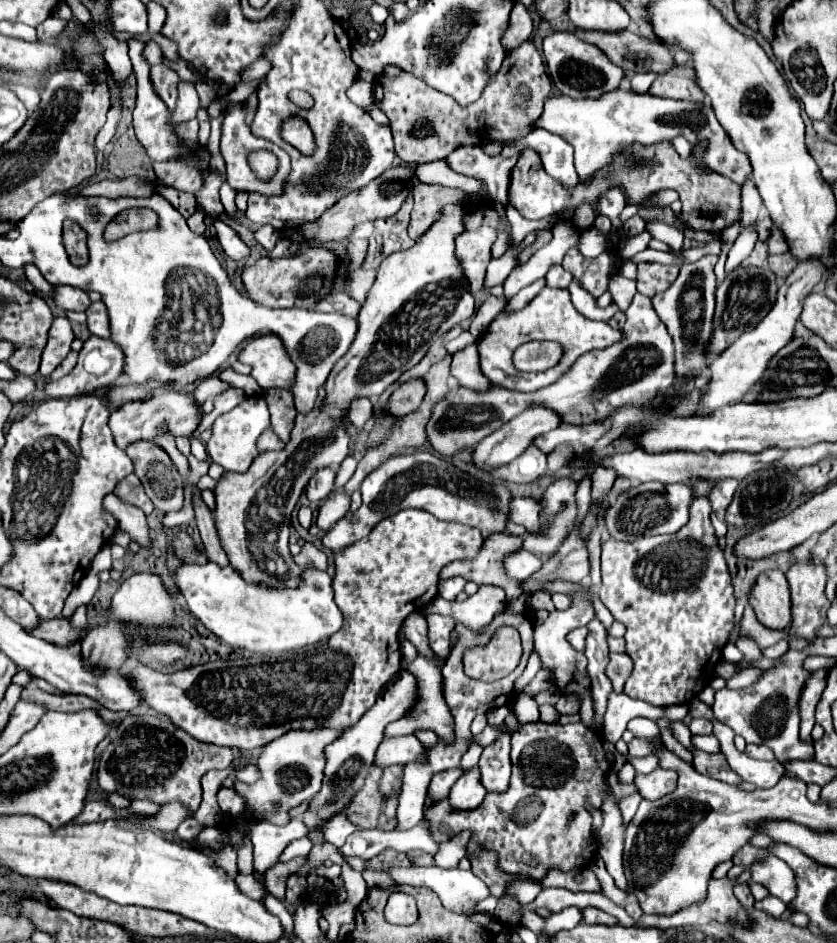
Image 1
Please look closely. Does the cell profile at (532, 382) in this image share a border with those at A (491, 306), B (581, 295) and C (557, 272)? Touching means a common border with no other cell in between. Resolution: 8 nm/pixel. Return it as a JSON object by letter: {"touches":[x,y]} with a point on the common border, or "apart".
{"A":{"touches":[489,324]},"B":{"touches":[579,311]},"C":{"touches":[556,287]}}

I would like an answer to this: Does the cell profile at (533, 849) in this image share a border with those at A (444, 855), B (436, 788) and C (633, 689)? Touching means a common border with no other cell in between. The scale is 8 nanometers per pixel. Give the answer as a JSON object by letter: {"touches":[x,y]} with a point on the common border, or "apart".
{"A":{"touches":[456,835]},"B":{"touches":[438,801]},"C":"apart"}

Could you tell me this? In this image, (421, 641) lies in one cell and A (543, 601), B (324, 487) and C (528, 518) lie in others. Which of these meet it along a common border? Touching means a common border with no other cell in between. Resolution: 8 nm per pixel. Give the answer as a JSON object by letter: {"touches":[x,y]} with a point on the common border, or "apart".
{"A":"apart","B":"apart","C":"apart"}

